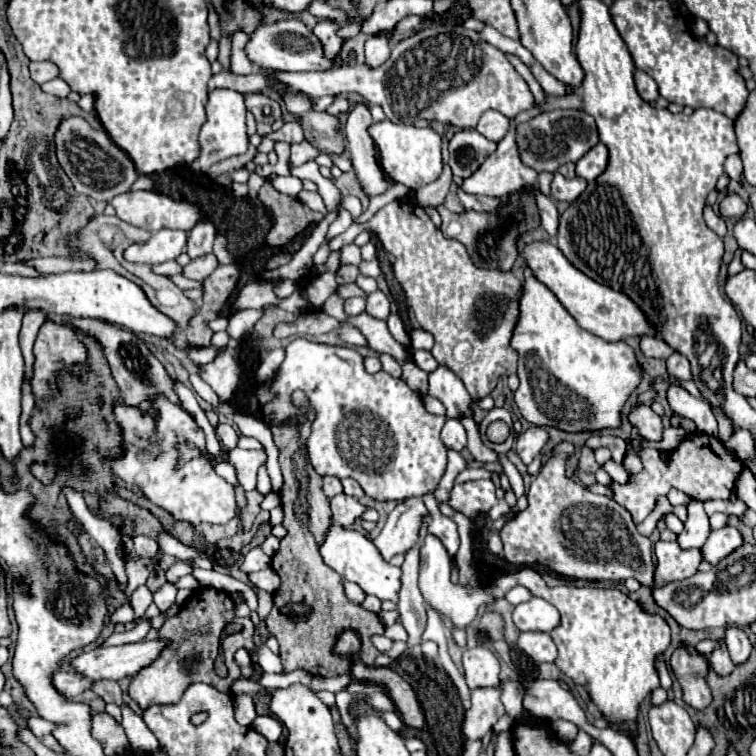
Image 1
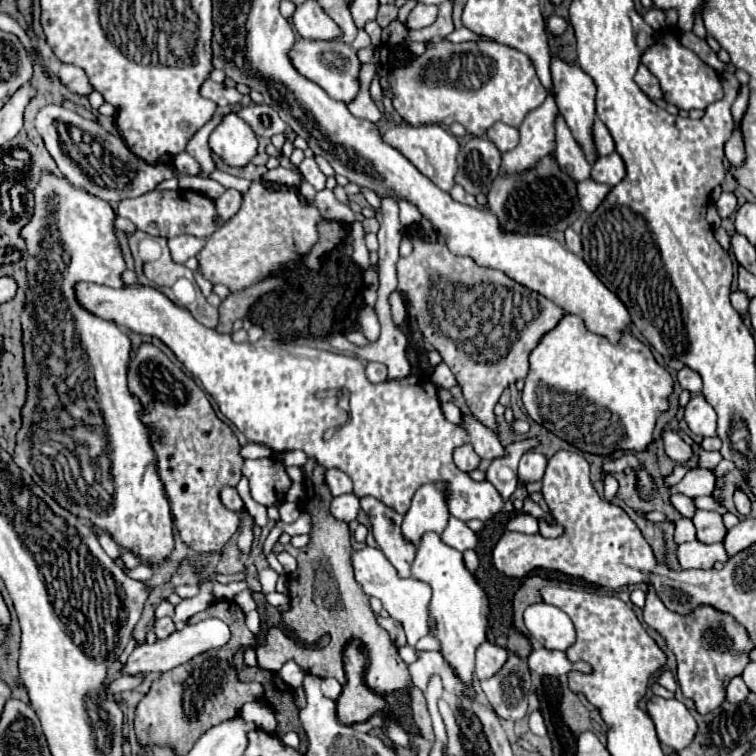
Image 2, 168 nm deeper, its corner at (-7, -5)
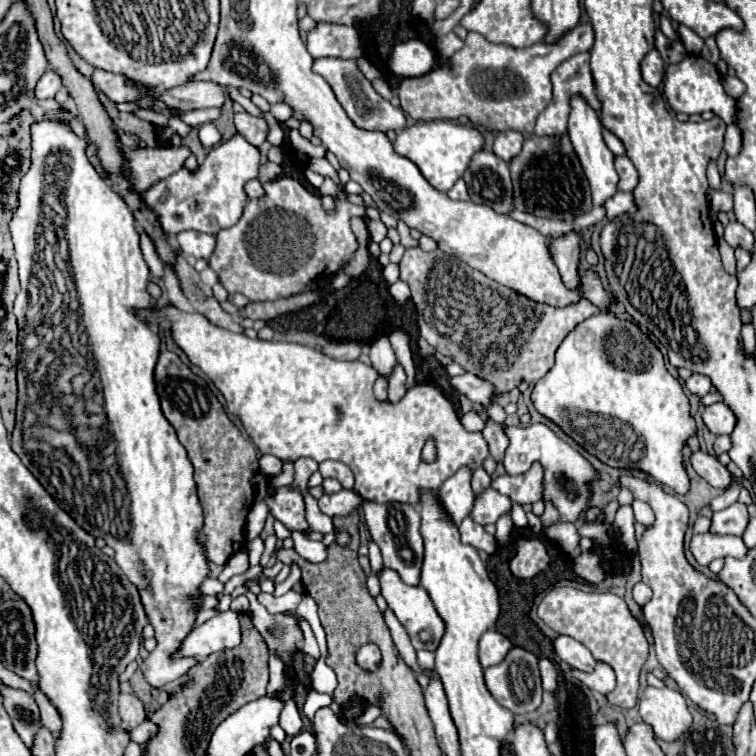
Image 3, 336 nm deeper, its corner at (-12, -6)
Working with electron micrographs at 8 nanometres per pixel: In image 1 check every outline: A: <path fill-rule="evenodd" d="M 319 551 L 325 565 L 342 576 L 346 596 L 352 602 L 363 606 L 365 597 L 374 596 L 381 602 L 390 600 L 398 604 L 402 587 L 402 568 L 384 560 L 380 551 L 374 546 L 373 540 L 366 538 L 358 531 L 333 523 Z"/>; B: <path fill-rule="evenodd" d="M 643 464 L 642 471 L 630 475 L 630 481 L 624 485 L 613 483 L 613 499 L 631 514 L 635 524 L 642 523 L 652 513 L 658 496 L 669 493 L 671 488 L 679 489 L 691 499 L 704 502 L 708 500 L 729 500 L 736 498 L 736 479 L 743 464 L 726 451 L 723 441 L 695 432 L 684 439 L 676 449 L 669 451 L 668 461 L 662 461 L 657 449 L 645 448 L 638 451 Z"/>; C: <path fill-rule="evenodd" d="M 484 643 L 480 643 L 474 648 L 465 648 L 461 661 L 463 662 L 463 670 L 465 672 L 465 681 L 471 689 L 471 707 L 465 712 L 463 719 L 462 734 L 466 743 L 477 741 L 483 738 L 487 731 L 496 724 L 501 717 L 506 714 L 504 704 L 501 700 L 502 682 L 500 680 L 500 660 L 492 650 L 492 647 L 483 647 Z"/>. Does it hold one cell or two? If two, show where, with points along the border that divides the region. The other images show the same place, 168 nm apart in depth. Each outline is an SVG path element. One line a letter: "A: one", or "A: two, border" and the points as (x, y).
A: two, border (343, 580), (355, 582), (367, 595)
B: one
C: two, border (500, 682), (494, 685), (480, 685), (471, 690)

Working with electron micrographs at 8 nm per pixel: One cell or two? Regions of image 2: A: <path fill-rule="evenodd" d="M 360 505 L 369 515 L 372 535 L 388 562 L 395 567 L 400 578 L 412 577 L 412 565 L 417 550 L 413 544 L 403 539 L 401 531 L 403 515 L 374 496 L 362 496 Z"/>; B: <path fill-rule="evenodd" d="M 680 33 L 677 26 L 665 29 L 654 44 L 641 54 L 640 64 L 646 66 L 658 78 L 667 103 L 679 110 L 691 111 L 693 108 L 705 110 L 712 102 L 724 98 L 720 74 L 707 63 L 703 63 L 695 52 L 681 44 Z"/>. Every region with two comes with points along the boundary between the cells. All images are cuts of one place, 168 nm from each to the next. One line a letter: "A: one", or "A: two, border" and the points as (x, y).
A: one
B: one

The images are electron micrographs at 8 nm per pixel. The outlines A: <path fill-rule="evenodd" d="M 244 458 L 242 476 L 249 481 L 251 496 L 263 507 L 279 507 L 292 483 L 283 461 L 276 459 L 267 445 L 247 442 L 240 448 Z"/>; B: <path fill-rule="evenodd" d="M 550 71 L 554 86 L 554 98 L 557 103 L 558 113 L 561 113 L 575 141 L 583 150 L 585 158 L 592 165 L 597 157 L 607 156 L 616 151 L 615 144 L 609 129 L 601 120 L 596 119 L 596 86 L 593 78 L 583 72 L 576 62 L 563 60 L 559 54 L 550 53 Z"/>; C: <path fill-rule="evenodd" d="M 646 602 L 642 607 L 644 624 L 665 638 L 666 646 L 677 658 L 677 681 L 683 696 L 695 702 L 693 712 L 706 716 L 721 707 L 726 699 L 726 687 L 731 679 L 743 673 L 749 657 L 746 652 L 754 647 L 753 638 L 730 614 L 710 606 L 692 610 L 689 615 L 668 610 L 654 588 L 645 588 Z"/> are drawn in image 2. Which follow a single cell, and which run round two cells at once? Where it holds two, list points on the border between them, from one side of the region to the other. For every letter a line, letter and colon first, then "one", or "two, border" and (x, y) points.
A: two, border (274, 456), (259, 457), (244, 459)
B: two, border (596, 119), (590, 129), (593, 150), (598, 156)
C: one

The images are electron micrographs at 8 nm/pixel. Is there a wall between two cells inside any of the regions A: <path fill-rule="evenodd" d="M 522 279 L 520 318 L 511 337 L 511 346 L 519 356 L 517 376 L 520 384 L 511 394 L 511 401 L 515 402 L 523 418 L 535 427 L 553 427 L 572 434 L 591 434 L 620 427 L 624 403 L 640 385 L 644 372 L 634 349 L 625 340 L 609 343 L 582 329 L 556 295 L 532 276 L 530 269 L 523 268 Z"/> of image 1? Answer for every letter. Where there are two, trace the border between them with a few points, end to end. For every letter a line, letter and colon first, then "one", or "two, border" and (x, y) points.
A: one

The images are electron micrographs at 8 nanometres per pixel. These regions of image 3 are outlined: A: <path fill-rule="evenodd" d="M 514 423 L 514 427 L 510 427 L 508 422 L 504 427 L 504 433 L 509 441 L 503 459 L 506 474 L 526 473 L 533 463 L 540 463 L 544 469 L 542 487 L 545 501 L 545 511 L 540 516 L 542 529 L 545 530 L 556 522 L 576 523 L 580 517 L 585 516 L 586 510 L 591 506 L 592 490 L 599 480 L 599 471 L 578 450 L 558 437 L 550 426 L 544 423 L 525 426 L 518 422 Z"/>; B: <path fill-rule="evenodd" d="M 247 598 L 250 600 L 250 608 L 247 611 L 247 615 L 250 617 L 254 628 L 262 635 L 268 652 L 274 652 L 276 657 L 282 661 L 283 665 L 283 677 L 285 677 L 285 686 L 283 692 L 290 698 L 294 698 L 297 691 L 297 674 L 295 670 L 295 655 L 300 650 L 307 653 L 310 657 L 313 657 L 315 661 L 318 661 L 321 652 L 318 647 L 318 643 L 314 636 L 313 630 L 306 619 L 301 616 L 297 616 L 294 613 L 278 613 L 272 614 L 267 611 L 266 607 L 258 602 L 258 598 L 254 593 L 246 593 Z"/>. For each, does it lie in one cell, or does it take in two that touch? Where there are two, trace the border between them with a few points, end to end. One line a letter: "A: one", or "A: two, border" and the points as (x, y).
A: two, border (545, 502), (548, 500), (557, 510), (559, 521)
B: two, border (298, 616), (299, 626), (303, 633), (303, 639), (299, 643), (300, 649)

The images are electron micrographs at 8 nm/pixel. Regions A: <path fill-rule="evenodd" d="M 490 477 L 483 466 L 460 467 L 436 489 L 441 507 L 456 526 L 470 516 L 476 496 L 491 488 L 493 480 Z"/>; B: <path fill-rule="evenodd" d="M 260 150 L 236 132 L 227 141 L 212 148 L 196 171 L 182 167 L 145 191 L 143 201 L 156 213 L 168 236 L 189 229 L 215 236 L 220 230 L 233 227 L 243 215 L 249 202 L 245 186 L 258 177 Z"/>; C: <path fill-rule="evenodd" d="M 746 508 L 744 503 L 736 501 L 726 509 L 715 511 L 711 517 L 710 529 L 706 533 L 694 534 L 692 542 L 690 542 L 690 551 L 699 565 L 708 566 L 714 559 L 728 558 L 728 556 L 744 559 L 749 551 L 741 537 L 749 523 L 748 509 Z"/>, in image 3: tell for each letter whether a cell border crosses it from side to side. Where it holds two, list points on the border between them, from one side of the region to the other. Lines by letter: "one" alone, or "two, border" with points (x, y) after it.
A: two, border (475, 467), (470, 482), (475, 496)
B: one
C: two, border (709, 531), (725, 534), (740, 536)

